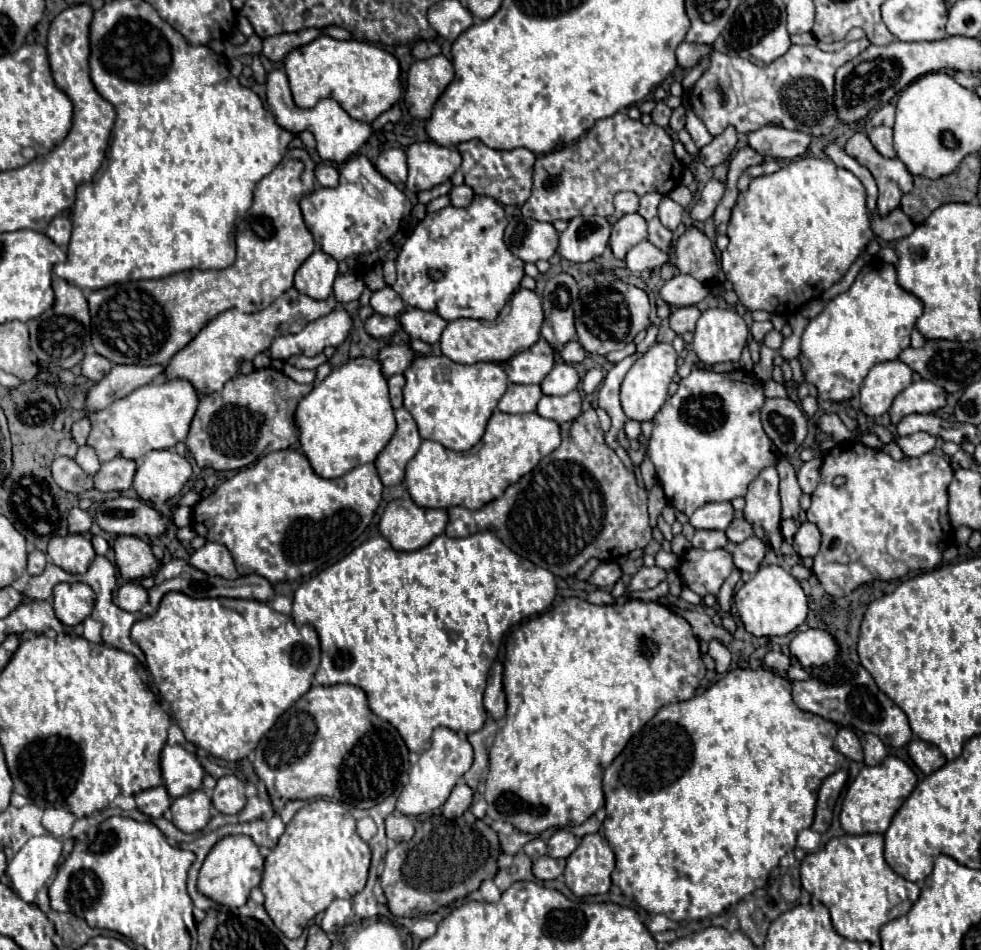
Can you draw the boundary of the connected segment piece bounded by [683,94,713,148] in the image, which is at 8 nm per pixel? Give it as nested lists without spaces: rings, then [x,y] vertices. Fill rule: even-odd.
[[[683,94],[683,104],[685,104],[685,118],[687,118],[687,130],[689,130],[689,134],[691,134],[691,138],[693,138],[693,142],[697,144],[697,148],[703,148],[705,144],[709,144],[711,140],[713,140],[713,136],[707,132],[707,128],[705,128],[705,124],[693,114],[693,110],[691,110],[691,106],[689,106],[689,102],[687,102],[687,96]]]

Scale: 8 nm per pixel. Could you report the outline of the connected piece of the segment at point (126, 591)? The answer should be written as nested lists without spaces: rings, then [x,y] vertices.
[[[127,582],[117,590],[115,604],[127,612],[137,612],[147,604],[147,590],[139,582]]]

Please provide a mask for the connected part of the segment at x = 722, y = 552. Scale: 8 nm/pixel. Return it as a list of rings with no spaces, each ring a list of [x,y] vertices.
[[[689,548],[681,556],[677,568],[685,586],[699,596],[705,594],[717,596],[721,584],[727,580],[731,570],[733,570],[733,556],[725,548],[711,552],[701,548]]]

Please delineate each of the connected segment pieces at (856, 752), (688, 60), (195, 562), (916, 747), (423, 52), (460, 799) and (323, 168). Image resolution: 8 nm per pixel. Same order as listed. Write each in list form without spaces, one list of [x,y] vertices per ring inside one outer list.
[[[841,728],[839,734],[835,736],[835,750],[839,750],[843,756],[847,756],[853,762],[863,762],[863,750],[859,738],[849,728]]]
[[[681,42],[681,44],[677,46],[677,50],[675,50],[675,58],[677,58],[677,64],[679,64],[679,66],[683,66],[685,70],[689,70],[689,68],[693,68],[693,66],[699,62],[699,58],[701,58],[703,54],[707,54],[709,50],[711,50],[711,48],[705,46],[705,44]]]
[[[207,542],[203,548],[195,550],[189,558],[189,564],[193,568],[199,568],[201,572],[207,572],[209,576],[221,576],[221,578],[239,576],[229,550],[217,542]]]
[[[913,738],[907,744],[907,752],[909,752],[911,760],[917,764],[917,768],[925,774],[935,772],[935,768],[941,768],[947,762],[945,756],[939,752],[939,748],[935,748],[933,744],[927,744],[919,738]]]
[[[419,40],[419,42],[415,42],[415,46],[411,48],[411,54],[413,54],[413,58],[417,58],[417,60],[425,60],[425,58],[431,58],[431,56],[441,54],[441,48],[439,48],[437,42]]]
[[[459,782],[453,788],[453,792],[447,798],[447,802],[443,804],[443,816],[445,818],[457,818],[457,816],[461,816],[471,806],[471,800],[473,800],[473,790],[465,782]]]
[[[317,164],[315,166],[315,178],[321,186],[327,186],[327,188],[333,188],[337,182],[339,182],[339,172],[329,166],[329,164]]]

